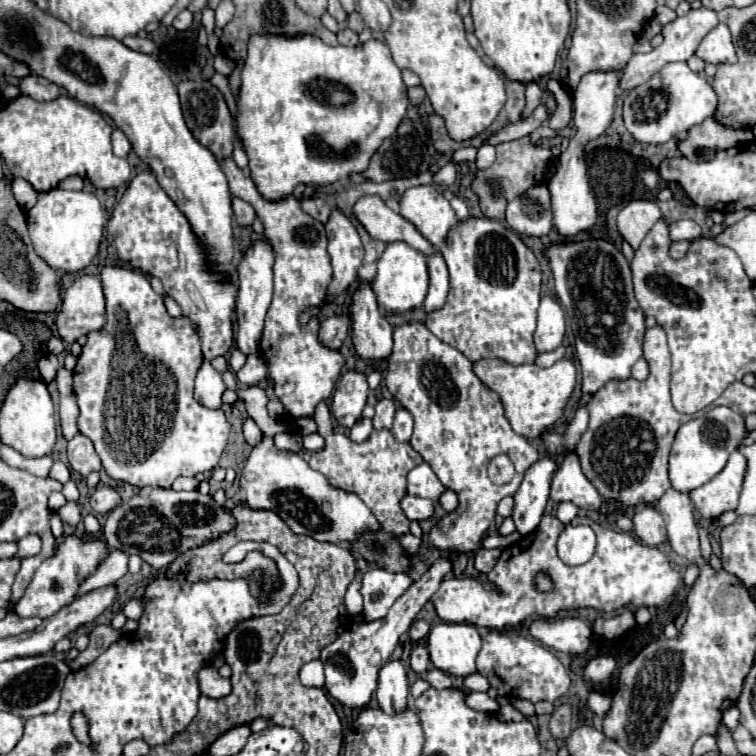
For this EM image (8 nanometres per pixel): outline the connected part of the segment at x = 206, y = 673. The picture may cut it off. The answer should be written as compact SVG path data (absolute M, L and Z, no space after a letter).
M214 666L200 670L200 692L208 698L224 698L232 690L230 680L222 678Z

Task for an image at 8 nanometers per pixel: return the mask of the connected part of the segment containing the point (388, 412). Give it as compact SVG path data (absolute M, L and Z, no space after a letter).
M380 400L376 404L376 416L374 416L374 428L376 430L382 430L382 428L392 428L392 420L394 420L394 412L396 412L396 406L392 400Z

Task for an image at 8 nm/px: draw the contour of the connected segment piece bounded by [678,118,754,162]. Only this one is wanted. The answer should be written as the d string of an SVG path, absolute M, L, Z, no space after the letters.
M708 118L704 120L704 124L694 126L688 132L688 138L678 144L678 148L692 162L700 162L700 160L708 160L708 156L714 156L720 150L728 150L736 144L752 142L752 140L754 134L750 128L734 130L716 122L714 118Z

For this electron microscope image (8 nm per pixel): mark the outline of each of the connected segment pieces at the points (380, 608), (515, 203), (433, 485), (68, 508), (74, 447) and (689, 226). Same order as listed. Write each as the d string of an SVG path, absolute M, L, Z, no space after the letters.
M372 568L362 574L360 594L364 598L364 622L380 620L388 614L390 606L410 588L408 574L392 574L384 568Z
M536 184L524 196L514 198L506 208L506 222L518 234L546 236L552 228L548 186Z
M426 462L416 466L408 474L408 494L412 494L412 496L430 498L436 502L444 490L446 490L444 484L438 480L438 476L432 472L432 468Z
M68 502L66 506L62 506L60 510L58 510L58 516L62 518L62 522L64 524L68 524L68 526L78 526L78 522L82 520L82 514L80 514L80 508L78 508L78 504L76 502Z
M80 432L68 442L68 462L82 476L102 470L102 462L94 450L92 440Z
M678 220L678 222L670 222L670 238L672 242L680 242L680 240L696 240L700 238L700 226L694 220Z

